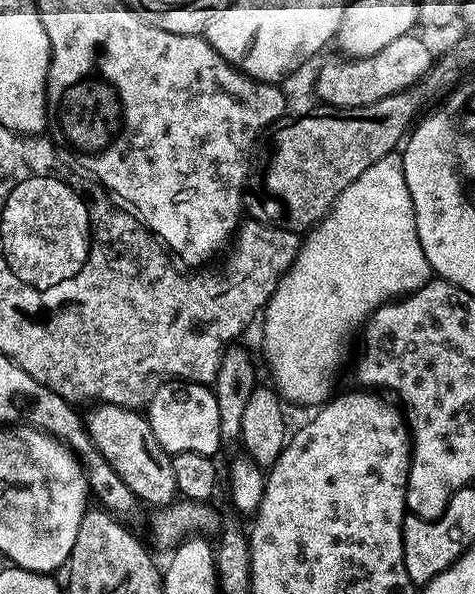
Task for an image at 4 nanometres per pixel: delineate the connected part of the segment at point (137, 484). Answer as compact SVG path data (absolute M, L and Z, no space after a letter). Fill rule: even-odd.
M96 404L89 410L92 411L86 414L86 425L92 442L98 452L102 452L106 464L118 472L122 484L134 492L136 499L141 503L149 502L152 508L169 506L171 502L177 501L172 455L165 452L158 440L154 440L154 432L147 417L127 406Z

